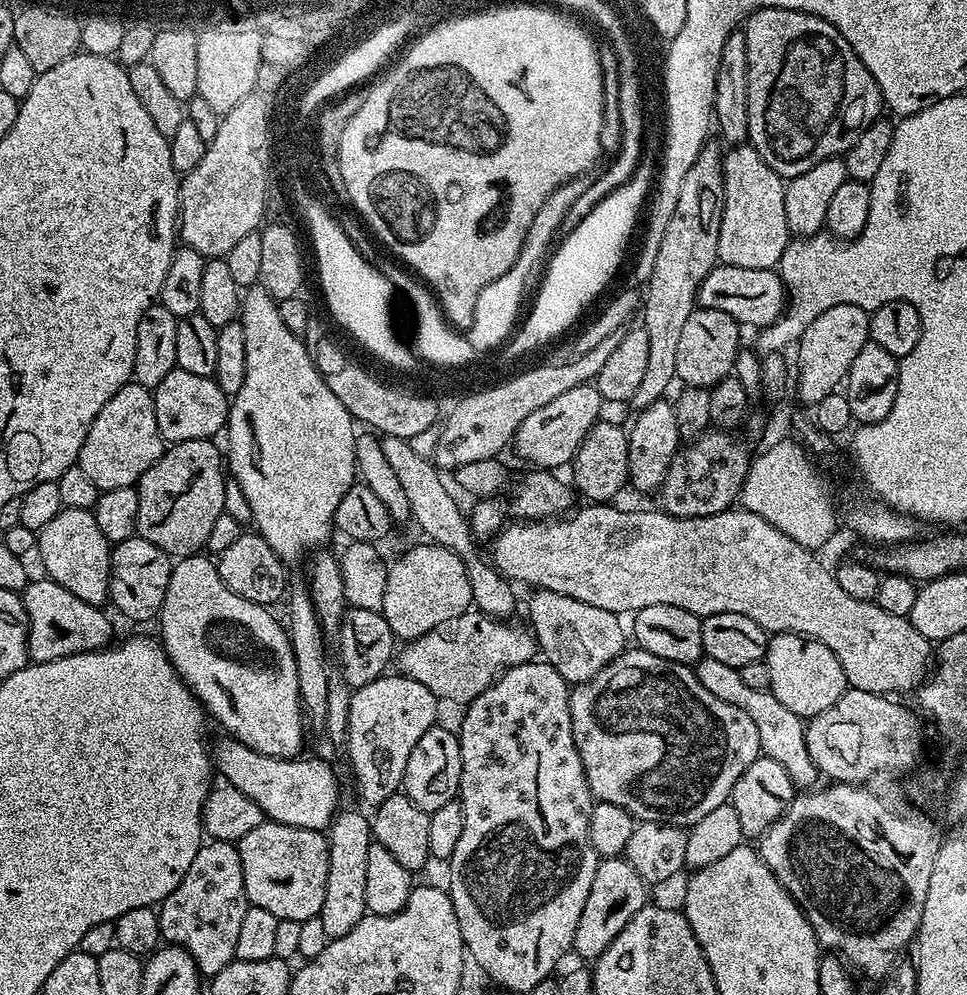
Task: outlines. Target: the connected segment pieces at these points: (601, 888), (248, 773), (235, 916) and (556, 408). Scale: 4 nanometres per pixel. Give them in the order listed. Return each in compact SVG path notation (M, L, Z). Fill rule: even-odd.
M604 858L597 863L590 894L586 894L586 906L582 906L582 918L578 918L578 930L574 930L572 952L580 955L584 962L594 962L622 934L626 922L646 906L646 885L642 877L623 858Z
M221 735L221 740L211 745L210 755L223 783L234 786L246 798L258 802L265 817L274 824L289 824L315 832L327 829L335 818L340 804L340 780L324 760L293 758L283 760L250 750L231 736Z
M209 839L201 843L198 854L194 854L194 862L190 862L186 878L182 878L176 889L165 900L160 901L160 934L169 945L184 948L196 959L201 977L211 978L218 974L218 970L222 970L236 959L238 929L242 927L242 918L246 918L246 910L249 907L246 886L242 882L242 858L239 847L231 840Z
M595 383L579 384L574 390L566 390L566 394L558 394L546 402L534 414L529 414L518 426L514 437L514 449L524 460L529 460L530 465L543 470L560 470L558 468L571 465L576 457L578 446L582 446L582 438L593 428L596 421L601 419L602 401L600 391Z

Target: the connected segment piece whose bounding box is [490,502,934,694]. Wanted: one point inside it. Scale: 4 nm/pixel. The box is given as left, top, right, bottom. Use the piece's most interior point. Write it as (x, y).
(733, 562)

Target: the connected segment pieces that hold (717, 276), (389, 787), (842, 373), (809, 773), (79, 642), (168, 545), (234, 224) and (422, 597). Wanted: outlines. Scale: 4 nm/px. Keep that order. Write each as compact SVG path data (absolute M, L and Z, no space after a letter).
M717 263L715 268L702 278L702 286L696 291L696 307L722 310L722 314L730 314L737 324L759 330L772 324L786 311L786 293L779 271L771 268L750 270L746 266L730 266Z
M385 674L355 689L350 698L348 719L348 760L356 775L356 792L369 809L376 809L386 798L401 791L406 762L414 746L437 723L437 696L422 682L403 674Z
M839 304L822 310L822 314L818 314L818 318L814 318L810 326L806 326L795 349L796 364L794 360L794 388L796 384L796 392L802 403L809 406L818 405L822 398L826 398L843 385L850 370L850 362L854 362L858 350L862 350L862 346L869 343L869 315L864 308Z
M701 658L696 661L694 671L698 682L702 682L706 686L706 690L710 690L714 694L714 698L728 700L730 706L744 708L746 714L750 714L754 718L754 726L760 732L761 753L774 758L774 762L779 762L782 770L786 770L786 774L790 774L797 789L808 790L815 785L812 783L818 780L818 773L806 750L806 738L802 731L801 717L793 716L790 710L786 710L782 706L782 702L778 702L774 698L771 690L752 692L750 686L742 686L742 678L738 675L737 669L727 668L723 662Z
M47 578L33 579L22 593L24 609L28 615L29 661L57 660L70 654L93 652L113 643L112 620L103 607L82 602L82 598L70 594L66 586Z
M191 440L171 445L135 485L138 494L136 535L154 542L166 555L197 555L210 538L214 522L224 511L226 460L212 440Z
M258 92L247 95L233 110L221 117L218 133L209 141L206 154L202 156L198 166L185 173L181 179L178 232L187 247L198 250L207 259L226 256L243 235L260 226L258 224L264 216L269 193L270 120L268 104L260 95Z
M423 543L414 545L387 565L385 598L380 611L400 642L422 638L422 634L430 634L442 622L450 622L450 618L458 618L473 607L470 580L462 558L441 545Z

